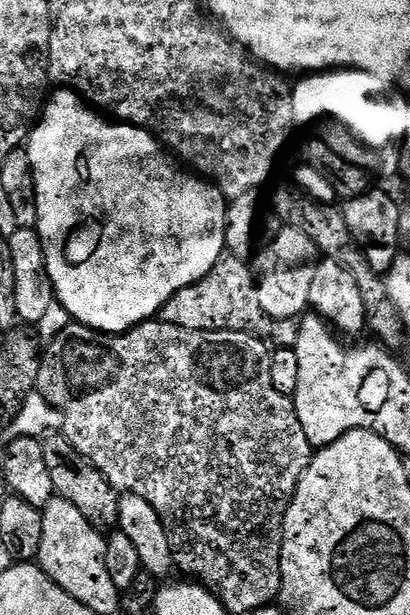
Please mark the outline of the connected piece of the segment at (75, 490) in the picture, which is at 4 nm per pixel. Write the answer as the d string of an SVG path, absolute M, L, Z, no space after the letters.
M62 434L49 435L43 441L46 467L50 470L50 479L56 487L56 496L70 502L90 526L101 530L112 530L120 523L121 493L110 486L110 482Z

